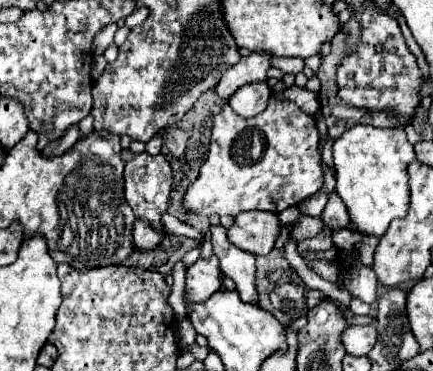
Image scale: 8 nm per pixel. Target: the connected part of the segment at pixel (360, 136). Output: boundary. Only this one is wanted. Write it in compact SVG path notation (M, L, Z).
M354 125L334 141L334 167L336 167L336 193L342 197L350 219L362 235L382 237L396 217L408 213L408 179L406 165L416 157L414 145L406 139L404 129L380 129L372 125Z

